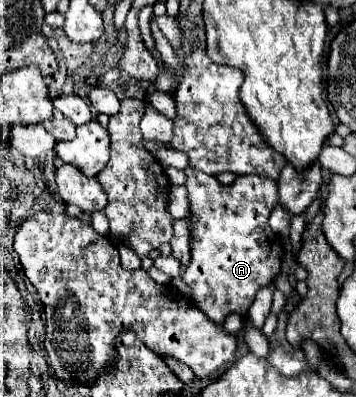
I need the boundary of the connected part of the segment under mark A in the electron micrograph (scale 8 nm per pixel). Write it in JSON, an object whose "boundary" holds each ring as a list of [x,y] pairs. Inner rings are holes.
{"boundary":[[[191,167],[186,168],[185,174],[188,201],[190,201],[190,225],[192,225],[190,231],[192,259],[182,273],[182,281],[190,289],[196,307],[202,313],[206,313],[206,317],[212,323],[222,325],[230,313],[246,317],[256,291],[270,285],[280,273],[280,261],[284,255],[282,241],[268,225],[268,215],[278,201],[278,187],[274,187],[272,179],[258,175],[236,177],[232,185],[222,185],[215,176],[206,175]]]}

